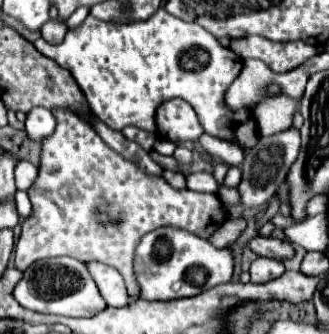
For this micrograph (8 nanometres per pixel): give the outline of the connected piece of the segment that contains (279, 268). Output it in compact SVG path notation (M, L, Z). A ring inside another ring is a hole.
M256 258L250 266L250 274L252 274L252 282L254 284L264 284L264 282L270 282L278 276L282 276L286 270L284 270L284 264L274 260L274 258Z

